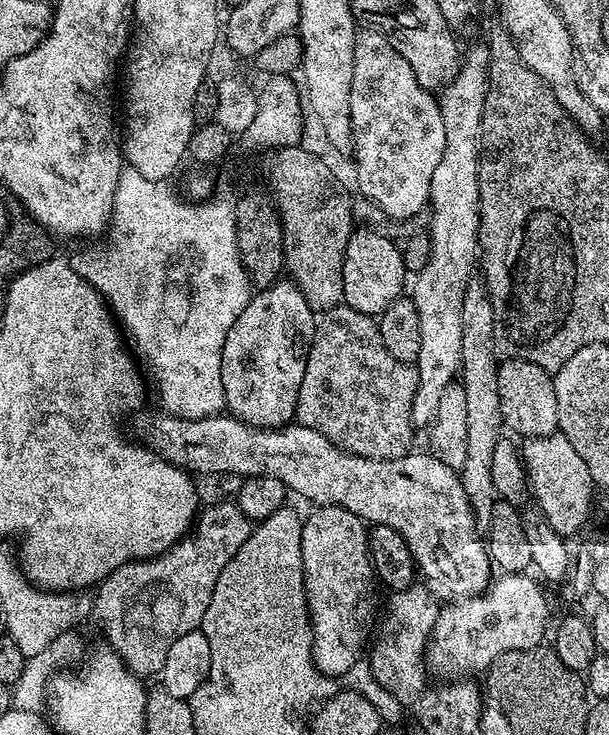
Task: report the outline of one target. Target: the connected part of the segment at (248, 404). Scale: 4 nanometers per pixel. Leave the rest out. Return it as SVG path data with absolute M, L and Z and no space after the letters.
M281 278L253 295L246 310L238 314L238 322L230 326L226 346L222 346L222 390L231 415L251 428L282 428L295 417L298 390L302 386L302 374L306 374L308 347L314 338L317 319L317 313L291 279Z

